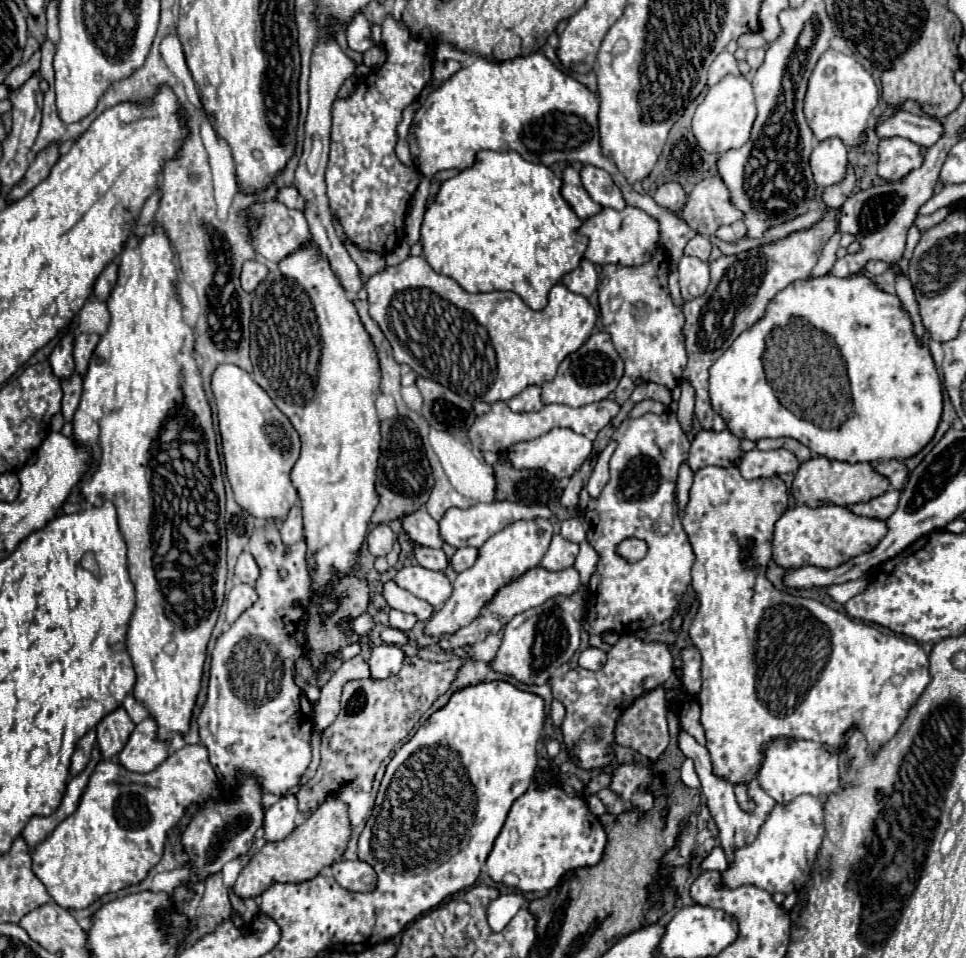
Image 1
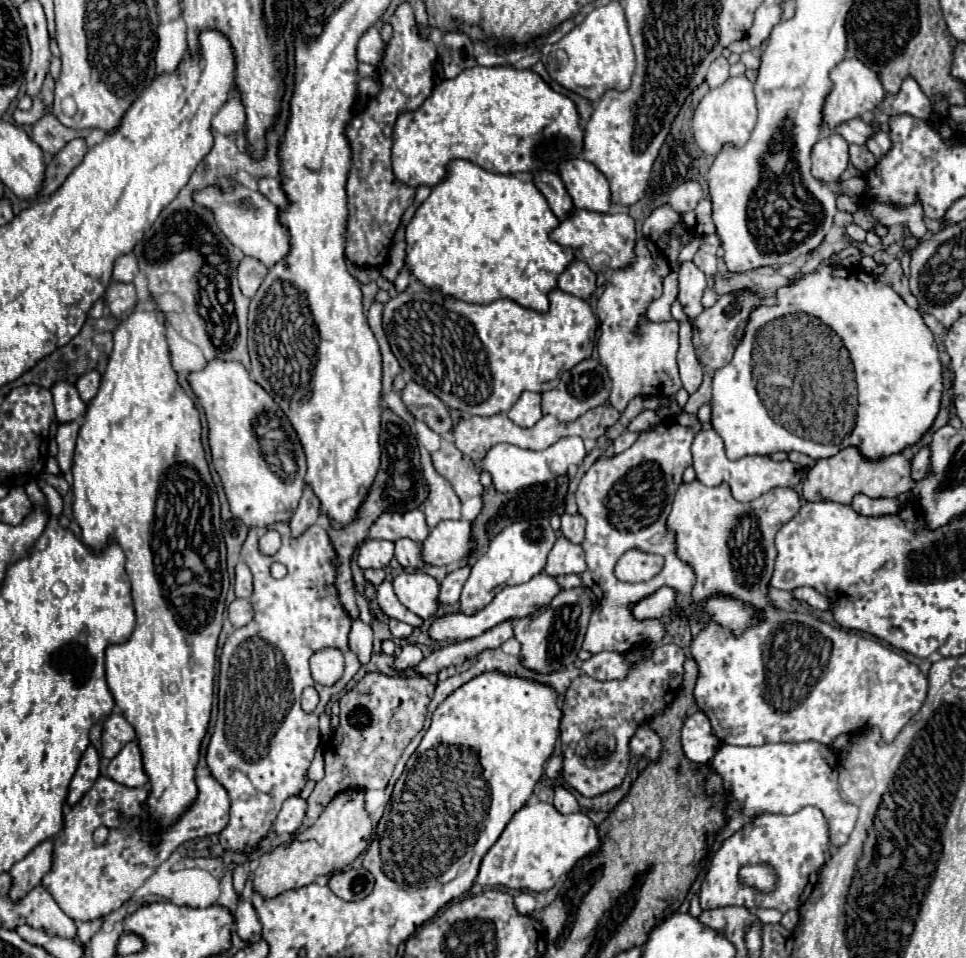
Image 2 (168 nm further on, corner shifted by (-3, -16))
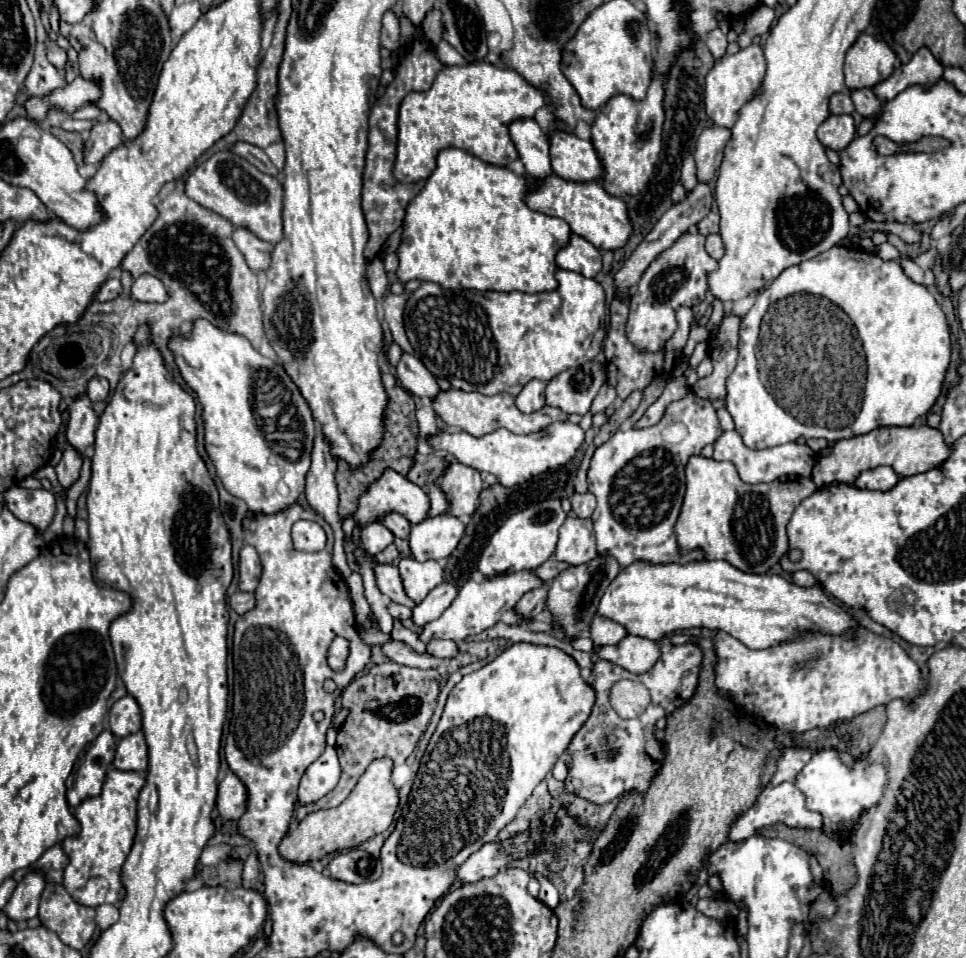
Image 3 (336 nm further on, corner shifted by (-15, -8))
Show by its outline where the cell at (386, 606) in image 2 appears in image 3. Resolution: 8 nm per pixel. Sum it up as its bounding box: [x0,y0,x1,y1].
[372,562,414,608]

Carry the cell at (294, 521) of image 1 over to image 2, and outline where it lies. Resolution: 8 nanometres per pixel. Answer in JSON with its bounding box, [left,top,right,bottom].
[290,486,320,538]

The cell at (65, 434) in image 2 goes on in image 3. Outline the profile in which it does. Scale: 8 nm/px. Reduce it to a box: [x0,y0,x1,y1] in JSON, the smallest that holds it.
[54,446,82,492]

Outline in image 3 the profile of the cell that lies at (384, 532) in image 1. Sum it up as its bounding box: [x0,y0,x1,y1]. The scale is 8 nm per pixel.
[362,524,394,556]

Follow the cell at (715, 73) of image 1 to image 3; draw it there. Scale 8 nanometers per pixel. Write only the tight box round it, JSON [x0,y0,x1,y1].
[706,28,728,58]

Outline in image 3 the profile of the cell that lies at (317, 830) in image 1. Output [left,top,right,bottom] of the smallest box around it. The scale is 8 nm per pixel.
[280,758,398,862]

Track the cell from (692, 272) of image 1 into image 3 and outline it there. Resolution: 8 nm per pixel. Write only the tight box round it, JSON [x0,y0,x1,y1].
[626,232,716,352]

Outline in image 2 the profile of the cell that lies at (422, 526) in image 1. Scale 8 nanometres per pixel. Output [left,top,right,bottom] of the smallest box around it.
[369,510,430,544]

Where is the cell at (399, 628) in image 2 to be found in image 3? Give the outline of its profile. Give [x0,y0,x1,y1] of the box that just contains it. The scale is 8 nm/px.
[388,602,412,620]

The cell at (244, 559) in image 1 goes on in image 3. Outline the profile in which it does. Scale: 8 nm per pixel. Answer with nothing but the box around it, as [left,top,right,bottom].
[238,544,262,592]

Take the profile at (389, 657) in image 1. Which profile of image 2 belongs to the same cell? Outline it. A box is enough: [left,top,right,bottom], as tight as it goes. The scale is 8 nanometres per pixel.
[392,644,422,674]

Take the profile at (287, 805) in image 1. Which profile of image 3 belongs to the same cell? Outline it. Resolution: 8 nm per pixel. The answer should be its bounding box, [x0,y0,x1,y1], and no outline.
[298,746,340,804]

